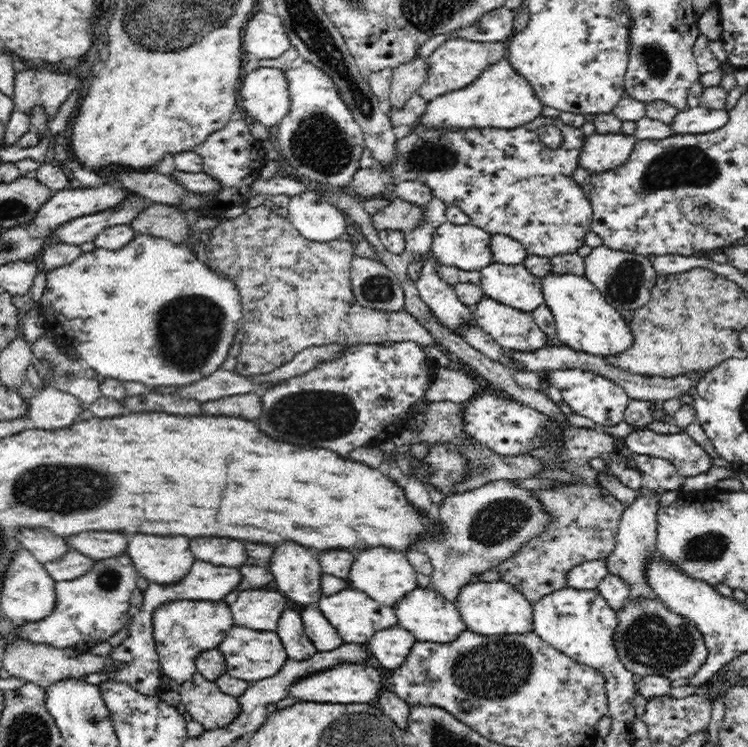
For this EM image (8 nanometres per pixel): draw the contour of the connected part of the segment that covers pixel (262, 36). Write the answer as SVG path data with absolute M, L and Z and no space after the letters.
M253 14L243 32L243 52L258 59L280 58L292 46L279 15Z

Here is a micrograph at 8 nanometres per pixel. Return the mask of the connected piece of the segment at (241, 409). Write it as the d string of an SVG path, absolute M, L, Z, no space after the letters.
M261 392L227 396L215 401L203 402L204 414L242 417L253 421L262 416Z

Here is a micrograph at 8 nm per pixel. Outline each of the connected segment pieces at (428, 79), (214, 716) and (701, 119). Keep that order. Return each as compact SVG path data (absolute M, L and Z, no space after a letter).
M450 38L444 44L441 44L429 58L426 60L426 70L424 84L421 84L417 93L424 98L424 100L431 101L437 96L442 96L450 91L457 91L461 88L467 87L479 78L488 68L494 67L500 60L505 59L505 53L508 43L500 42L472 42L471 40L464 40L463 38Z
M199 672L193 673L178 692L185 710L206 731L228 728L241 711L235 696L222 692L216 682L206 680Z
M702 105L686 110L679 110L674 116L670 127L674 134L678 133L709 133L728 122L726 109L709 109Z

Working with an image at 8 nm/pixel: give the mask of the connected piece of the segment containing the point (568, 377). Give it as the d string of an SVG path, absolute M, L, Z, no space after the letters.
M556 369L548 372L549 384L560 390L563 401L580 416L589 418L596 426L616 426L623 421L630 398L620 385L609 378L582 369Z

